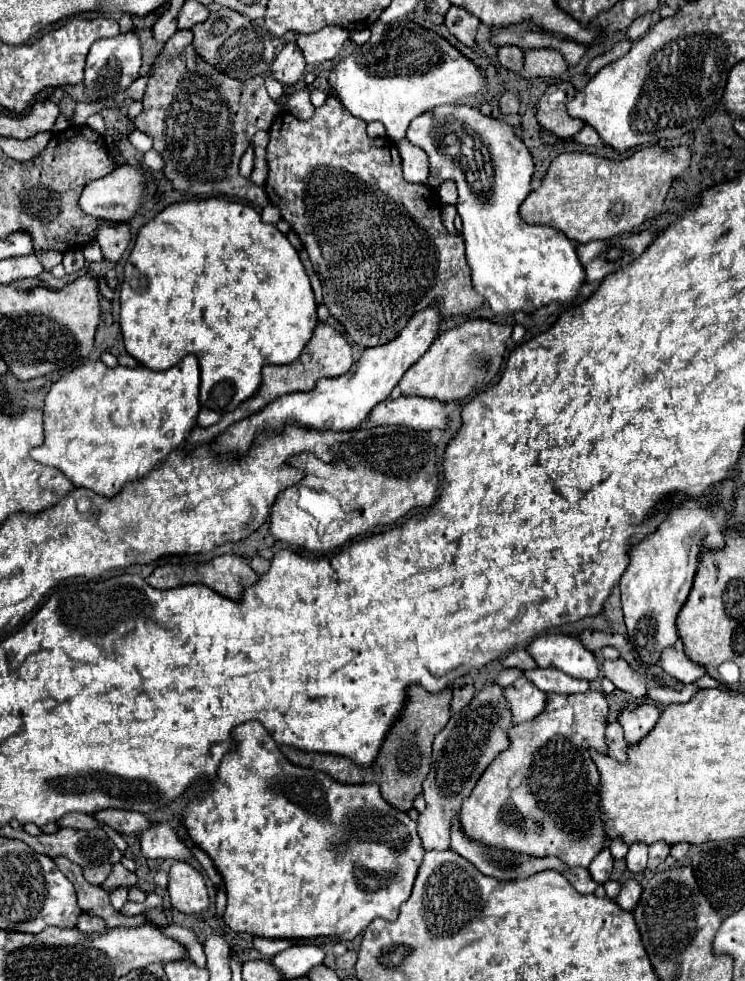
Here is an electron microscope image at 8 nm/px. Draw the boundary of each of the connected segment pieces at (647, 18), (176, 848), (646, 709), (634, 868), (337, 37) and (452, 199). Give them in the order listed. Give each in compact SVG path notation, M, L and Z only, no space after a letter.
M648 13L648 15L640 15L640 17L634 19L632 25L626 29L626 37L628 37L630 41L638 41L638 39L648 31L650 21L652 21L652 15L650 15L650 13Z
M156 823L152 825L152 829L148 829L146 833L140 833L140 849L142 855L146 859L188 859L192 853L186 849L186 845L178 839L178 835L172 831L170 825L166 823Z
M650 703L624 709L618 715L618 721L624 727L624 737L628 745L636 745L638 741L642 741L650 733L650 729L654 729L658 719L660 719L660 709Z
M632 843L630 845L630 851L626 855L626 863L628 863L628 869L632 873L640 873L646 869L646 859L648 859L648 845L646 843Z
M326 27L326 29L320 29L318 33L298 35L296 43L302 49L306 63L316 65L316 63L334 59L348 37L350 37L350 33L346 29Z
M444 181L440 187L438 187L438 197L440 201L446 205L446 203L456 203L456 183L454 181Z

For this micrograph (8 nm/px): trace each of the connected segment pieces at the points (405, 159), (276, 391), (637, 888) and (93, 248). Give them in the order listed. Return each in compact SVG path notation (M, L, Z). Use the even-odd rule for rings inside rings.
M406 139L398 141L396 147L398 147L400 157L402 157L402 167L404 167L406 181L410 181L410 183L428 183L428 175L430 175L428 155L420 147L414 147Z
M318 323L318 327L314 329L312 339L306 343L306 347L302 349L302 353L300 353L300 357L296 361L292 361L288 365L278 365L278 367L266 365L262 369L262 385L260 385L260 389L250 399L242 401L242 405L238 405L232 413L226 413L224 417L221 417L220 423L206 428L196 427L190 433L190 437L186 439L182 451L190 455L194 451L194 447L198 447L202 443L208 443L210 439L222 433L228 425L232 425L234 421L240 421L244 417L250 417L252 413L256 413L256 409L262 409L264 405L268 405L276 397L286 395L286 393L294 393L294 391L310 391L314 387L314 381L318 381L322 377L340 377L350 367L352 367L352 347L350 347L350 343L330 323Z
M628 879L628 881L622 885L622 889L620 889L618 897L616 897L616 903L618 903L622 909L632 911L632 909L636 907L638 899L640 899L640 893L642 893L642 885L640 885L636 879Z
M93 241L82 249L86 261L100 263L104 260L101 249L97 244L96 241Z

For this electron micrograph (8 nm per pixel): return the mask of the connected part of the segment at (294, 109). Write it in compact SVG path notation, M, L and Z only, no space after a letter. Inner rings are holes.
M306 89L292 93L292 95L290 95L290 101L288 101L288 105L286 105L286 109L288 109L292 115L300 117L300 119L312 117L314 107L312 107L312 103L310 103L310 93L308 93Z

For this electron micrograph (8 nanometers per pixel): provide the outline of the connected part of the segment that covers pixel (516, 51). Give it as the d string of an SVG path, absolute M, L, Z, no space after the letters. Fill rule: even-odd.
M504 45L498 49L498 63L516 75L522 73L522 61L524 61L524 49L516 45Z

